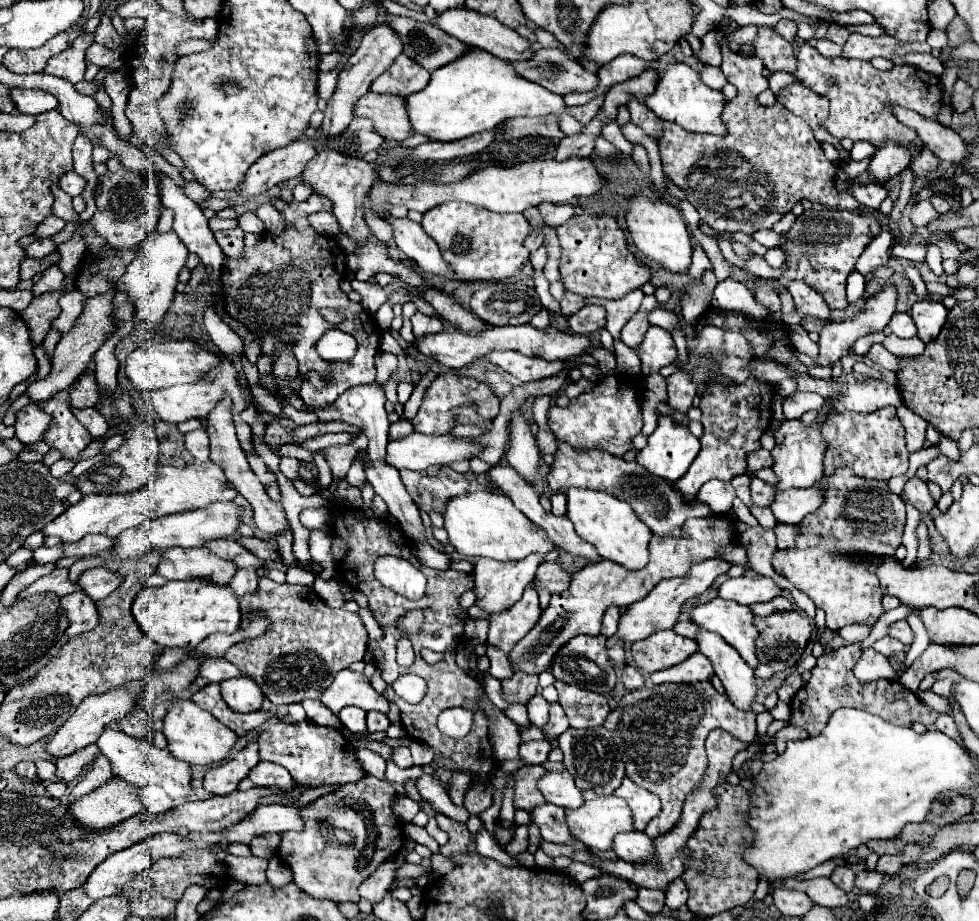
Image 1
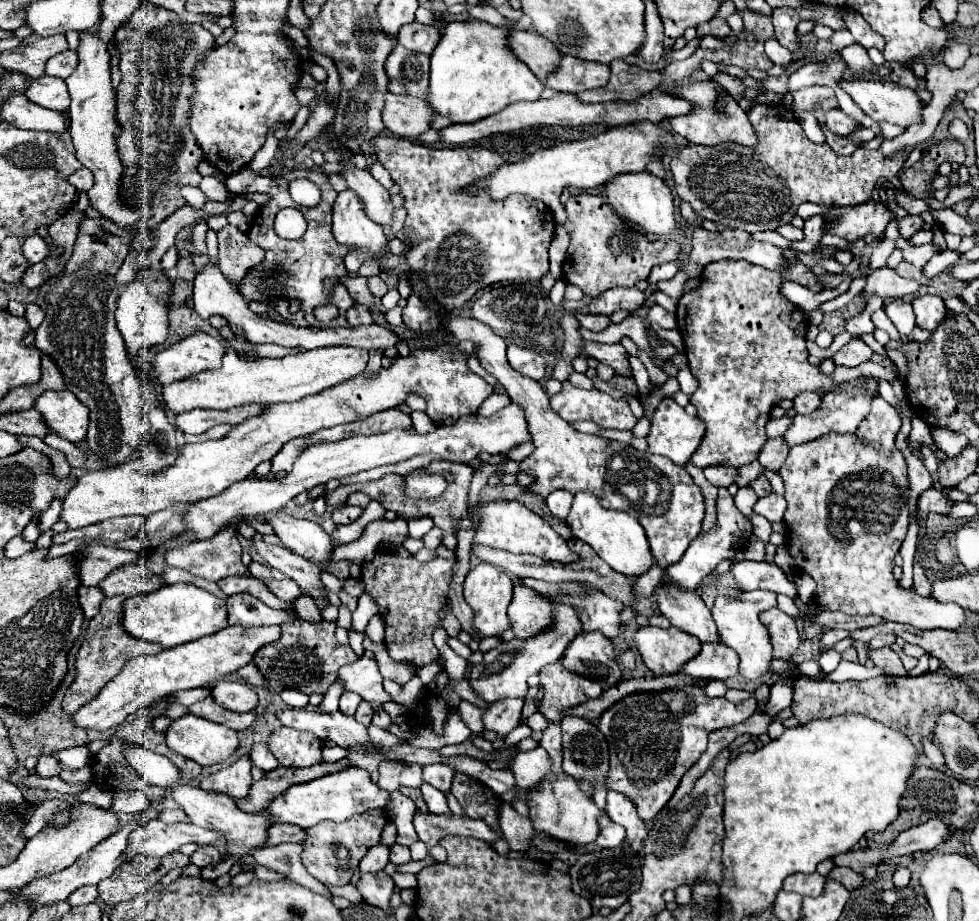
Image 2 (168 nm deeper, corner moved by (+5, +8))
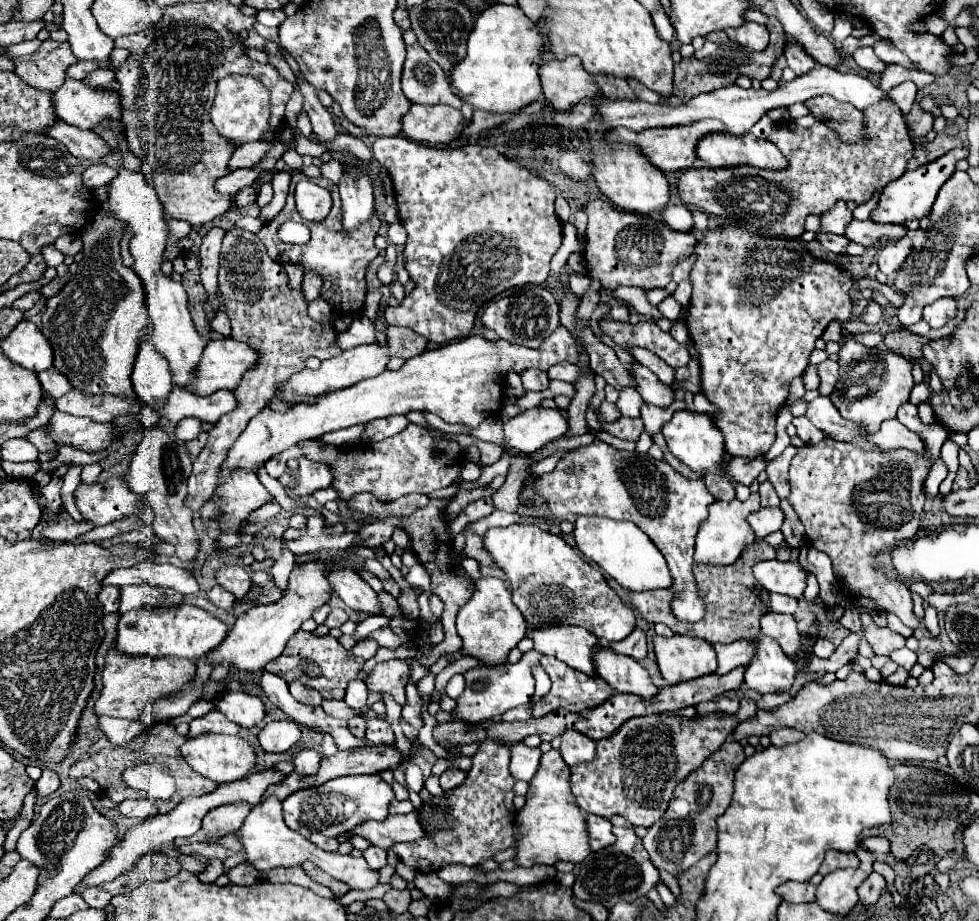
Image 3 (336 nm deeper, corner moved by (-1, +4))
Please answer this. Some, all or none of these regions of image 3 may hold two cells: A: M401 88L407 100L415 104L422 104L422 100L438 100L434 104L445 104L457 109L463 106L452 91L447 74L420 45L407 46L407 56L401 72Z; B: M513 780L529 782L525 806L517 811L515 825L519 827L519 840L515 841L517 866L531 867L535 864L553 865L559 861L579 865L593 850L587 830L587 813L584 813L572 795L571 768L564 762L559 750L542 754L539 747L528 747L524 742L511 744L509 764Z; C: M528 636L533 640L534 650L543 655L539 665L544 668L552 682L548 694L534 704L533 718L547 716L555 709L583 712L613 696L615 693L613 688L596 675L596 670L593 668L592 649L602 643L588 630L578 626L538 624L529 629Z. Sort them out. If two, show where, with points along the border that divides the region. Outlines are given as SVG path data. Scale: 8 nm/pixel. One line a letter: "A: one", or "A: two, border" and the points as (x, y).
A: one
B: two, border (543, 754), (539, 759), (539, 766), (529, 780), (529, 783)
C: two, border (543, 655), (553, 655), (573, 669), (578, 669), (588, 675), (595, 675)

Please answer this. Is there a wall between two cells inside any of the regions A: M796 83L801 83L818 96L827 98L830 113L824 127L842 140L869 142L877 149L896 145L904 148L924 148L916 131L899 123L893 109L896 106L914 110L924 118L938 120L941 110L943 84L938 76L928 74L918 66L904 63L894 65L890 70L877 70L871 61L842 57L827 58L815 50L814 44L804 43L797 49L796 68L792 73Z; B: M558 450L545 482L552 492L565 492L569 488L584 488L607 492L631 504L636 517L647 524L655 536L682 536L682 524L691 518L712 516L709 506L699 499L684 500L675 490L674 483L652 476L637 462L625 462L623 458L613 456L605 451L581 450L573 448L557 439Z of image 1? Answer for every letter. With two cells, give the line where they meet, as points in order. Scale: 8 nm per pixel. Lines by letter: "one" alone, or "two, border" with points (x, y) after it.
A: one
B: one

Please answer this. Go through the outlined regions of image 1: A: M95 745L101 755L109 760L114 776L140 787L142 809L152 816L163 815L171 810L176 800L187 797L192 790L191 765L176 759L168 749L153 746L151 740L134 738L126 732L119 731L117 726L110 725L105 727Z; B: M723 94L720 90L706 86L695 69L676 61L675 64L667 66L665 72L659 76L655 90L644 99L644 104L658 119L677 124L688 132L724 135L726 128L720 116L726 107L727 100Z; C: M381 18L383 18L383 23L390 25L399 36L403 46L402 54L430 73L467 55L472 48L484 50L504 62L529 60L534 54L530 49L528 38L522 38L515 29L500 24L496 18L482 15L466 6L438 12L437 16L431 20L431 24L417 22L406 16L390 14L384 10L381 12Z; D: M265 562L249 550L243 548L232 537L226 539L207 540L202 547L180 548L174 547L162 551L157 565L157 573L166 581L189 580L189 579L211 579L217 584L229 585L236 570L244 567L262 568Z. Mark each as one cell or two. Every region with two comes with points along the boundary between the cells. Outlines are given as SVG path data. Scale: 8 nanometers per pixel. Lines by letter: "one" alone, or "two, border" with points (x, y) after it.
A: two, border (140, 787), (148, 784), (160, 786), (174, 801)
B: one
C: two, border (431, 24), (440, 27), (472, 47)
D: two, border (202, 546), (212, 551), (218, 557), (231, 561), (238, 568)

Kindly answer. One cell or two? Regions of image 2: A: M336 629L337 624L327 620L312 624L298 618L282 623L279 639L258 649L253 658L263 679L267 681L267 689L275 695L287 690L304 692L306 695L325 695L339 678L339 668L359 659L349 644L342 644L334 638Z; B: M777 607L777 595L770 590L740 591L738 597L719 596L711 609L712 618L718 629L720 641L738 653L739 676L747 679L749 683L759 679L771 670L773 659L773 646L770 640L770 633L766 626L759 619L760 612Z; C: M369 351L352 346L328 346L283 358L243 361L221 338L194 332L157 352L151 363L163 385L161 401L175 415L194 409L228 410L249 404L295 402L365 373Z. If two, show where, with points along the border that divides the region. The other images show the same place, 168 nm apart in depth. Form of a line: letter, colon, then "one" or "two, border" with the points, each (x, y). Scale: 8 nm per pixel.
A: one
B: one
C: two, border (229, 347), (222, 357), (219, 368), (200, 371), (184, 379), (163, 385)

